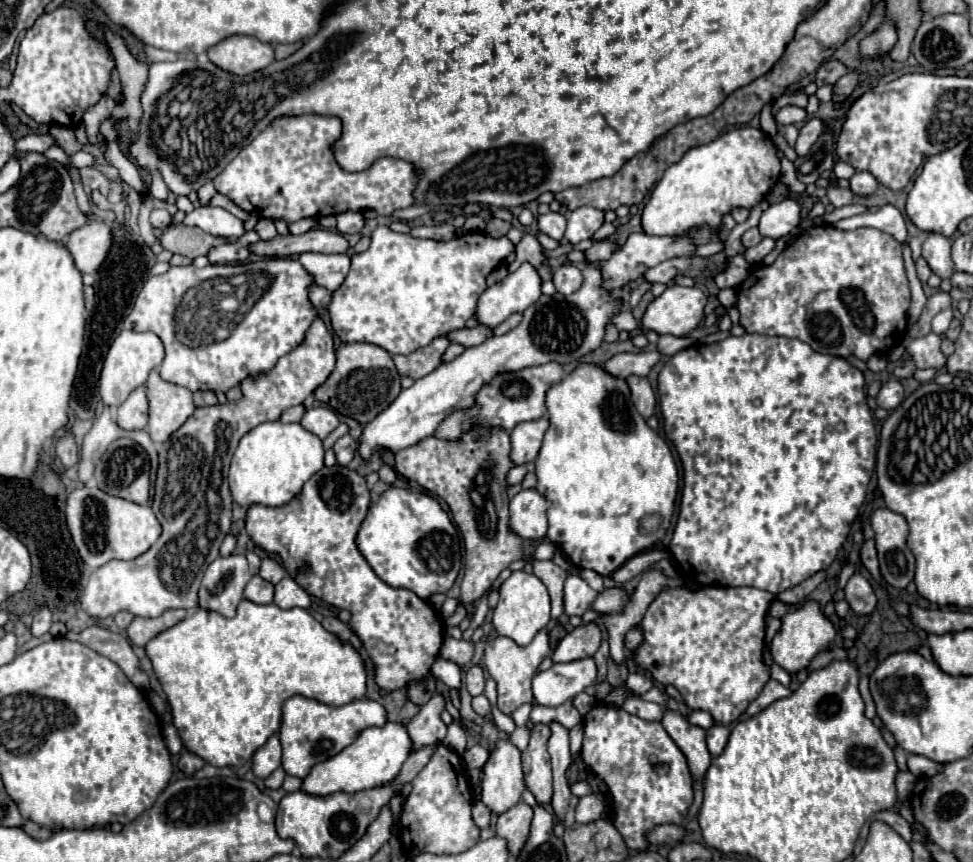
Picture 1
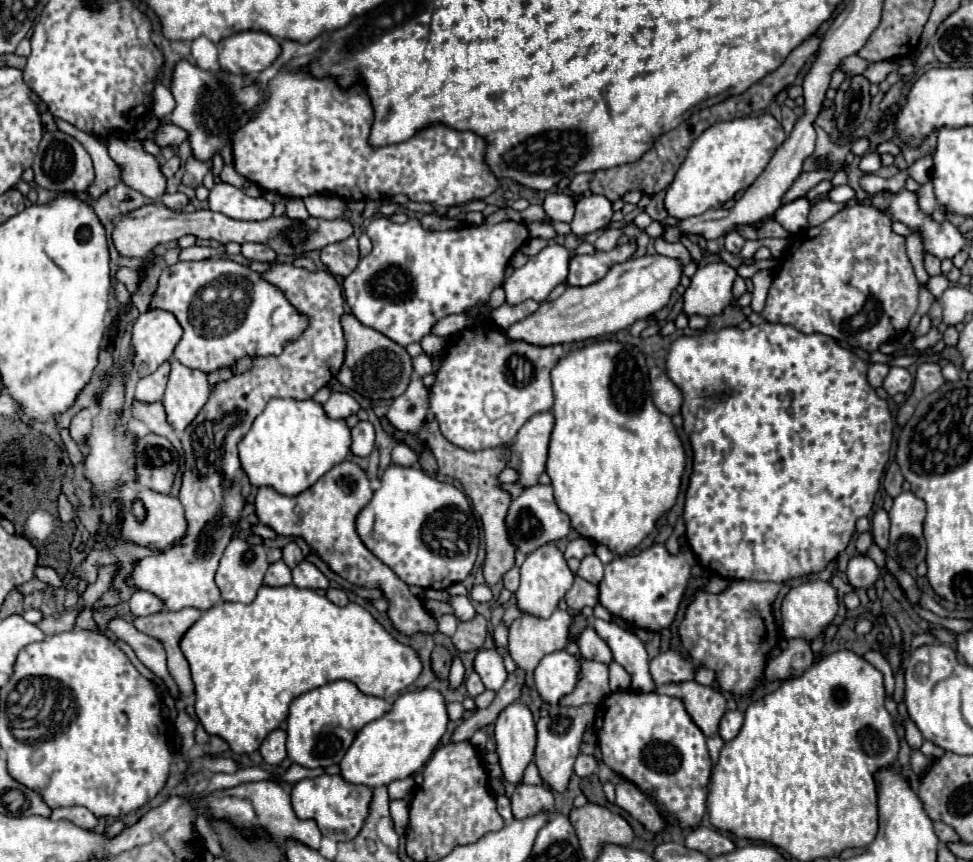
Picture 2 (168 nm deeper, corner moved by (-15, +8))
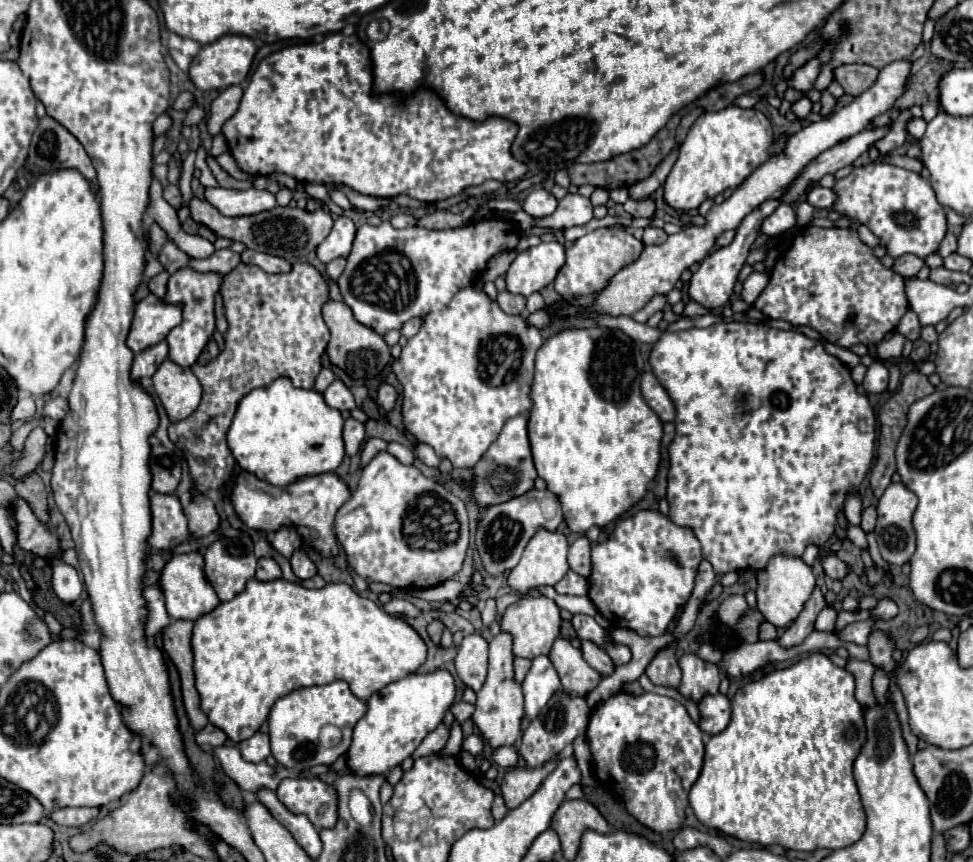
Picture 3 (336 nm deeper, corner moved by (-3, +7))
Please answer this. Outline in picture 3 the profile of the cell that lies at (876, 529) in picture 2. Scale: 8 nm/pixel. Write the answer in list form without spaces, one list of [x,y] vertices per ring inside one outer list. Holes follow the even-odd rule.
[[[866,507],[864,511],[862,511],[862,523],[860,523],[860,527],[864,529],[864,531],[872,531],[874,529],[874,525],[876,525],[876,507]]]

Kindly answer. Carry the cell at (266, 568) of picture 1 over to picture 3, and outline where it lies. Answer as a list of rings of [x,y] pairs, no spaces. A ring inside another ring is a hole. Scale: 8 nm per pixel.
[[[282,527],[282,529],[278,529],[274,533],[272,545],[274,545],[274,549],[280,555],[284,555],[286,559],[290,559],[292,553],[294,553],[294,549],[298,549],[302,545],[302,537],[298,535],[296,527]]]

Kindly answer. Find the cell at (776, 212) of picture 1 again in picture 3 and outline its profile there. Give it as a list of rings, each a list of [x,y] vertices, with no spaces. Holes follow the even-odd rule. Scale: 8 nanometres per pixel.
[[[780,203],[772,215],[768,215],[762,225],[760,225],[760,231],[766,235],[766,237],[776,237],[780,233],[786,233],[788,229],[792,229],[796,225],[796,213],[792,209],[790,203]]]

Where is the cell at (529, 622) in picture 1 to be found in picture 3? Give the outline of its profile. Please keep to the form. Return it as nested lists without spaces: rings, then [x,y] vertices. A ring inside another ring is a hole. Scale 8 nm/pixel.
[[[540,529],[528,541],[520,563],[510,571],[508,585],[520,593],[538,585],[556,585],[568,571],[568,539],[560,531]]]

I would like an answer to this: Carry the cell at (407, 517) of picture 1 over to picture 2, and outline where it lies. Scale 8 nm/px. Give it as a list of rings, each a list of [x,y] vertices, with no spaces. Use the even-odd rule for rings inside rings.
[[[388,466],[382,476],[382,488],[374,492],[370,504],[358,514],[356,524],[358,536],[364,542],[364,546],[386,566],[390,566],[400,580],[404,580],[410,586],[446,590],[456,582],[464,582],[476,562],[480,530],[466,494],[456,486],[440,482],[418,468]]]

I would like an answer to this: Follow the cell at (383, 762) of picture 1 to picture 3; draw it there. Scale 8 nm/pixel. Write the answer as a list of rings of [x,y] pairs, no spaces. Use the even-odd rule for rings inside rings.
[[[436,669],[422,675],[412,673],[372,693],[366,701],[366,715],[354,727],[354,739],[348,749],[348,767],[360,775],[376,775],[400,765],[414,753],[422,739],[442,723],[454,697],[456,683],[448,669]]]

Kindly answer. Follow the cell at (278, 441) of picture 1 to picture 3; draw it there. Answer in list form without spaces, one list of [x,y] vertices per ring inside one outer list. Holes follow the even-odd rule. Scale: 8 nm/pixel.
[[[280,377],[274,379],[268,387],[252,389],[240,399],[232,425],[228,429],[228,447],[244,471],[250,471],[260,479],[266,479],[272,485],[284,487],[306,475],[334,471],[342,463],[346,455],[342,441],[342,427],[344,427],[342,413],[328,407],[322,393],[314,389],[294,387],[294,383],[288,377]]]

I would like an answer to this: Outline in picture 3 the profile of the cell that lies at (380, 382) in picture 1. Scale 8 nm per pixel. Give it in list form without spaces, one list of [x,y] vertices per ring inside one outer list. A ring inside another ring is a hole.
[[[326,301],[322,307],[322,317],[324,323],[330,329],[330,341],[328,341],[328,355],[330,361],[344,369],[350,377],[354,379],[372,379],[378,377],[382,373],[382,369],[392,361],[390,355],[390,347],[386,345],[384,337],[378,335],[376,331],[372,331],[370,327],[364,327],[362,323],[358,323],[352,315],[352,309],[344,303],[344,301]]]

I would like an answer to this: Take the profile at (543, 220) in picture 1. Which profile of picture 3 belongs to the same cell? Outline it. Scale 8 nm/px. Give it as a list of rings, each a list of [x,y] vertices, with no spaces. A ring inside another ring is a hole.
[[[534,189],[524,199],[522,209],[528,215],[532,215],[532,217],[548,217],[548,215],[554,213],[556,205],[558,205],[558,201],[556,201],[556,197],[550,191],[546,191],[546,189]]]

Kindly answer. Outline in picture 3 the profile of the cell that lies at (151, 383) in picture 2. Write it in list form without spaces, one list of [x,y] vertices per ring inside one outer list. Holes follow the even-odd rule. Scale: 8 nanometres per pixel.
[[[166,339],[140,351],[134,357],[134,365],[132,365],[132,379],[136,381],[146,381],[154,375],[154,371],[158,369],[158,365],[168,357],[168,343]]]

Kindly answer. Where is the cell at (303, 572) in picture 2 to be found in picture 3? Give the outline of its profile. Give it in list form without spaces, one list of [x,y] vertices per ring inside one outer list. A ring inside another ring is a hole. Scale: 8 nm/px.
[[[296,549],[292,559],[292,569],[294,569],[294,575],[300,577],[300,579],[310,579],[316,575],[316,563],[302,551],[302,549]]]

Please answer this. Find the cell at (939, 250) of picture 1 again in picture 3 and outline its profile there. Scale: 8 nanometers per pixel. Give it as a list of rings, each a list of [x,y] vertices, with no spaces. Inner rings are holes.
[[[870,161],[856,167],[848,177],[838,179],[832,191],[836,193],[836,201],[830,209],[866,225],[894,259],[906,253],[926,259],[938,251],[946,235],[946,209],[936,201],[930,183],[914,171],[884,161]]]

